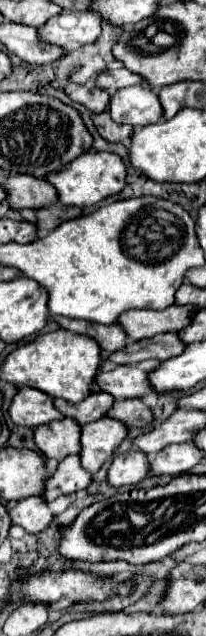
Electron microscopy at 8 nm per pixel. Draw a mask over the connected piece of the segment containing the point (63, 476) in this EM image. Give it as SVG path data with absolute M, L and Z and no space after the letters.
M70 455L70 457L62 459L56 473L46 479L42 495L46 501L54 501L60 495L70 495L74 491L86 489L90 485L90 481L92 481L92 473L82 469L80 457Z

